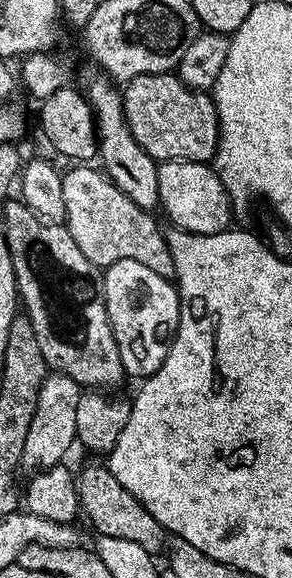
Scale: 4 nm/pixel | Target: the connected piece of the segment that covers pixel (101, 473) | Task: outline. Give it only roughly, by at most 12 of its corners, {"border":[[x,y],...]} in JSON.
{"border":[[106,466],[77,476],[82,515],[98,535],[152,554],[169,540]]}

